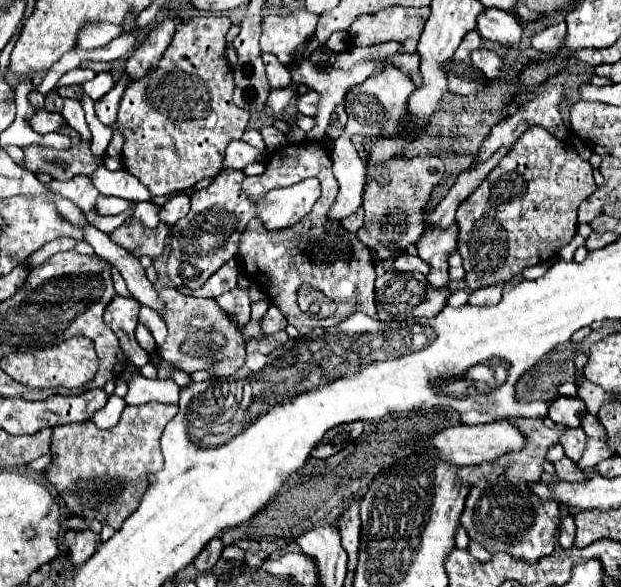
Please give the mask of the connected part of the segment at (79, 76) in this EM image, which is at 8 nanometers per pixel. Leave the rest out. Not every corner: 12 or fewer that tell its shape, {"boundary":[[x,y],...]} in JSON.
{"boundary":[[80,67],[68,71],[53,88],[81,85],[96,75]]}

